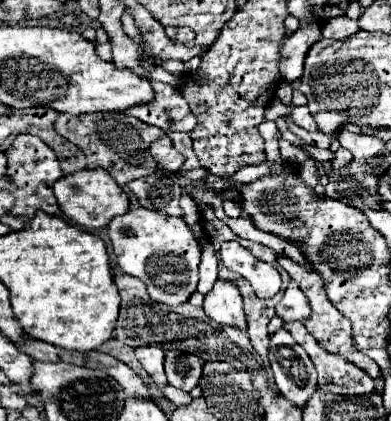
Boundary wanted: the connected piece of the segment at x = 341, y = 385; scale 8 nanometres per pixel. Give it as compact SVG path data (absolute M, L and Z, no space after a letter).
M284 322L282 326L292 334L296 344L300 344L310 360L314 362L318 370L318 388L324 392L334 392L334 394L346 394L346 396L362 396L370 394L374 390L374 380L360 370L356 364L328 354L318 346L318 342L308 334L302 322Z

